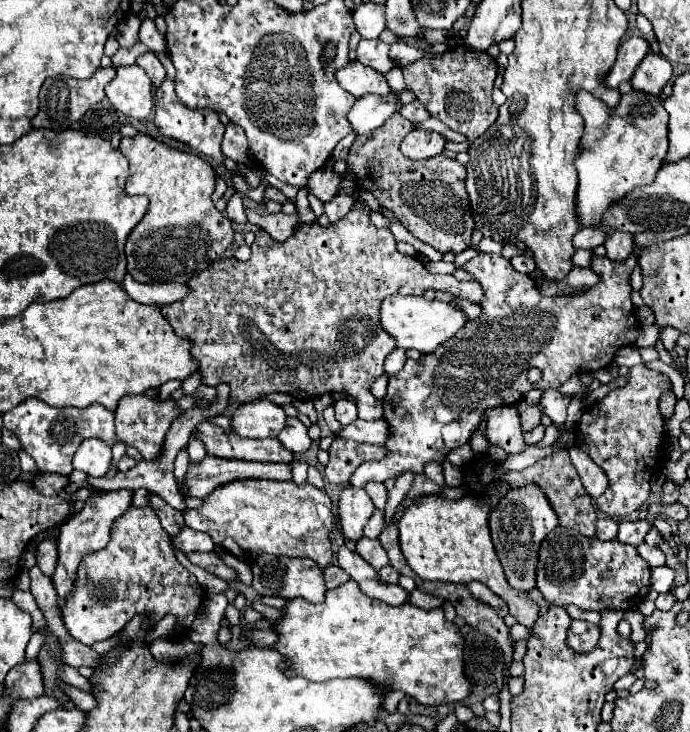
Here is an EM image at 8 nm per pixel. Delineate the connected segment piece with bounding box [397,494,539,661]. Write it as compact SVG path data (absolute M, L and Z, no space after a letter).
M437 494L421 496L417 504L409 506L399 520L399 542L403 556L411 570L423 580L441 580L441 582L459 582L469 584L473 580L483 582L509 606L509 614L517 618L521 626L529 630L525 640L515 644L513 659L522 661L527 640L531 638L533 624L539 618L539 604L529 598L527 592L517 592L505 580L501 562L493 550L491 532L489 532L489 514L491 506L485 498L463 496L459 500L449 500Z

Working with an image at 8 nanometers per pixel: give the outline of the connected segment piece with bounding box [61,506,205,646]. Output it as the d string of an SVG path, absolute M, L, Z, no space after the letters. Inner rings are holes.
M131 506L115 524L111 542L103 550L81 560L75 588L71 590L71 596L67 596L67 604L61 608L61 614L67 632L87 646L115 636L123 624L143 612L155 614L153 624L157 624L165 614L175 614L177 626L173 636L177 636L191 628L203 596L205 590L197 584L195 576L177 562L171 536L163 532L157 514L149 506ZM101 590L113 592L113 598L103 594L105 600L101 602L101 596L97 596Z

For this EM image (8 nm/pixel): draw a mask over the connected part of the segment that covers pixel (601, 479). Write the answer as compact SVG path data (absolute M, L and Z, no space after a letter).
M569 448L569 456L571 456L571 462L573 466L577 468L581 480L583 480L583 486L585 490L597 498L601 496L605 490L607 490L607 476L605 472L581 450L581 448Z

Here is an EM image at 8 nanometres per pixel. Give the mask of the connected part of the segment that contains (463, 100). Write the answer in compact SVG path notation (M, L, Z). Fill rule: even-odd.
M461 44L449 48L439 58L421 58L403 66L403 76L407 88L413 90L431 116L449 124L449 128L461 132L467 140L479 138L497 120L497 106L491 100L497 64L487 52L473 52Z

